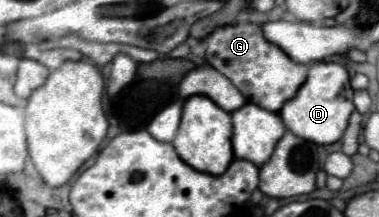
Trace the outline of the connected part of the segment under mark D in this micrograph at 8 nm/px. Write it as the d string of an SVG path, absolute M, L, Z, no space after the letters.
M313 62L307 80L301 84L299 92L283 104L279 116L283 118L287 130L295 132L295 136L325 146L343 136L353 110L355 106L353 90L349 86L349 72L337 62Z

